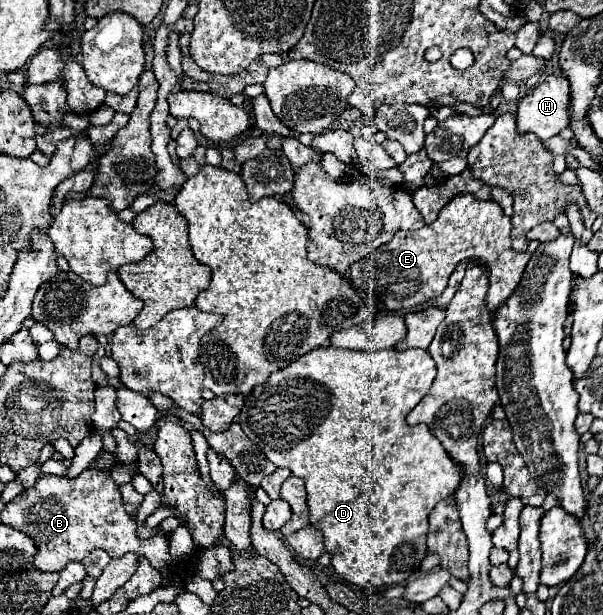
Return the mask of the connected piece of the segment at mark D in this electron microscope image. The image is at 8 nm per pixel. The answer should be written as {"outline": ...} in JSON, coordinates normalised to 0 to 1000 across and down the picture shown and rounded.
{"outline":[[[544,563],[544,566],[521,566],[511,576],[498,579],[491,589],[484,589],[481,595],[474,595],[461,605],[451,605],[438,624],[425,628],[411,644],[405,644],[405,660],[395,673],[395,686],[405,699],[405,706],[415,712],[418,722],[425,722],[441,738],[441,745],[451,754],[478,761],[488,774],[504,780],[507,800],[511,800],[514,852],[534,865],[541,898],[551,904],[551,920],[561,930],[561,937],[584,950],[637,956],[637,953],[673,946],[680,940],[680,933],[687,933],[697,924],[697,917],[710,898],[706,868],[710,868],[713,833],[720,829],[720,823],[730,813],[740,813],[743,807],[750,807],[769,777],[766,758],[746,748],[746,741],[736,732],[736,725],[730,722],[730,715],[723,715],[720,702],[706,689],[680,693],[673,686],[673,673],[700,650],[700,644],[716,628],[720,615],[723,615],[723,592],[720,592],[716,579],[710,576],[710,569],[683,566],[683,569],[663,572],[663,569],[647,566],[647,569],[627,569],[627,572],[587,572],[587,569],[561,569],[561,566]]]}

